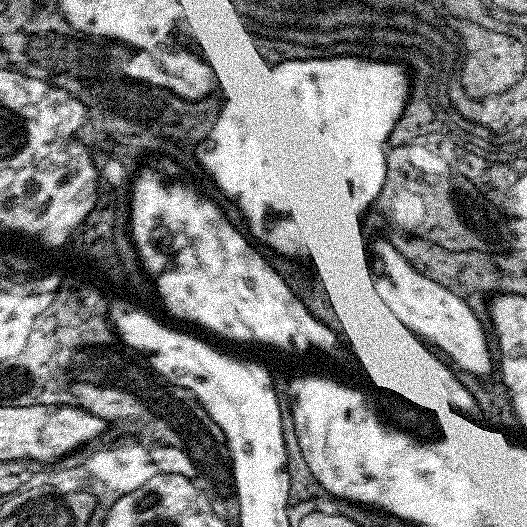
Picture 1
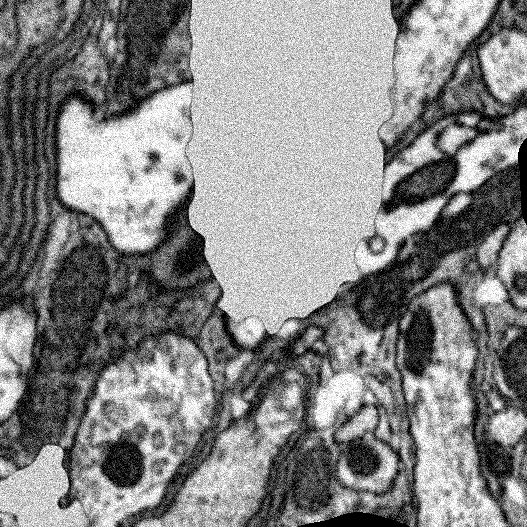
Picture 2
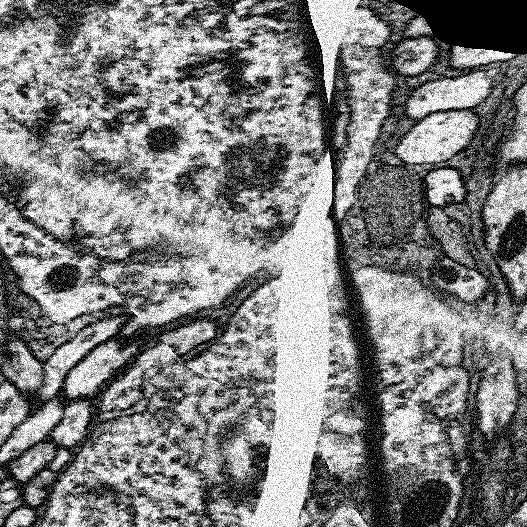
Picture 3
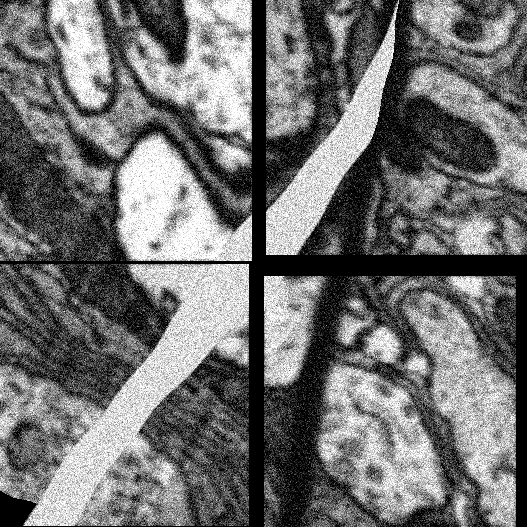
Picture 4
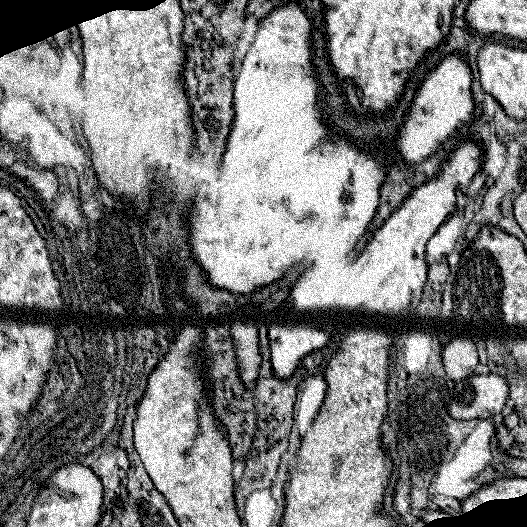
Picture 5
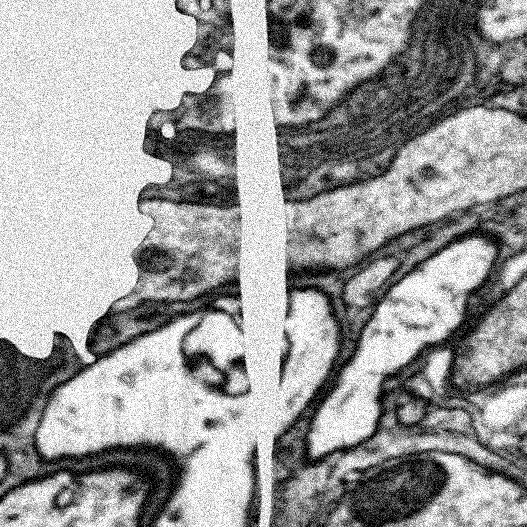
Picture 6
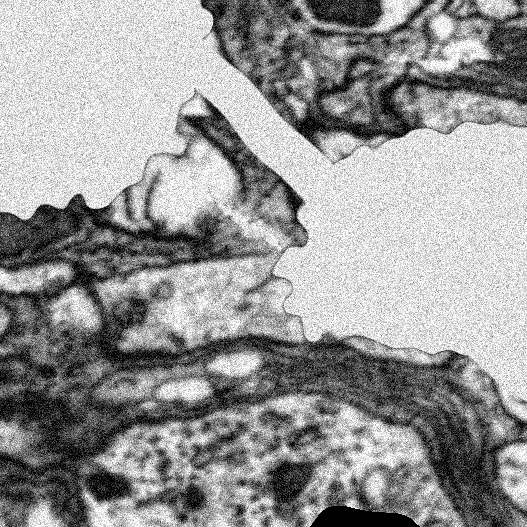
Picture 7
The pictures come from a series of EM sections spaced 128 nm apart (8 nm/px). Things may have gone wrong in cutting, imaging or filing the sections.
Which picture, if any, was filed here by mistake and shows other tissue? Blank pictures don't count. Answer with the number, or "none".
3

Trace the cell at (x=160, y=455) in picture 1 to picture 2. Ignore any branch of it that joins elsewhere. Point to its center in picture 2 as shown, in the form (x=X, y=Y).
(x=488, y=254)

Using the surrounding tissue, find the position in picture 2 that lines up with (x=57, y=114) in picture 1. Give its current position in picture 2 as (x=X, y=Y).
(x=105, y=403)

